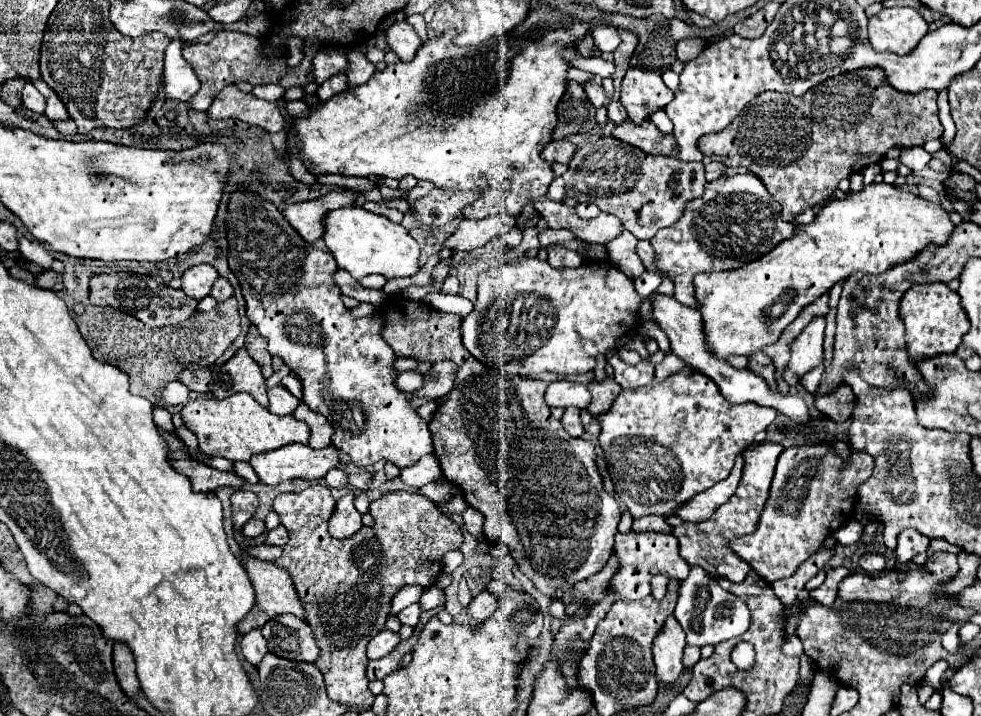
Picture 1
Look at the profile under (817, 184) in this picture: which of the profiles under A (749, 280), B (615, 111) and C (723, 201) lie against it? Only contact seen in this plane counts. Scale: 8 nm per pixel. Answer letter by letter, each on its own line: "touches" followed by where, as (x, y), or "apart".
A: touches (824, 202)
B: apart
C: touches (771, 195)

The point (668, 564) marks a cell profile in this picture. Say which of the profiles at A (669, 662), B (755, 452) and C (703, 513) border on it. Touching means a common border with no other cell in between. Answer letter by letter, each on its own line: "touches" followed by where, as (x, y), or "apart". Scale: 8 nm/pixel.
A: apart
B: touches (678, 549)
C: apart

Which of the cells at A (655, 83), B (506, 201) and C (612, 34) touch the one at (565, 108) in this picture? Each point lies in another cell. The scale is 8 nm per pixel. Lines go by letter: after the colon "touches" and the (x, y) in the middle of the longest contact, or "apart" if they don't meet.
A: apart
B: touches (556, 110)
C: apart

